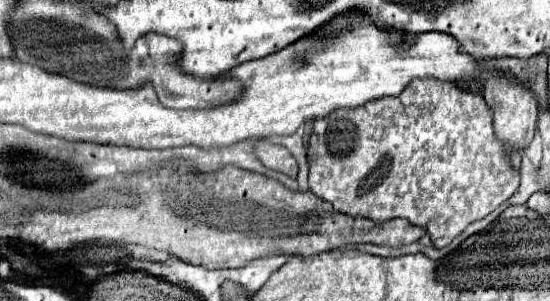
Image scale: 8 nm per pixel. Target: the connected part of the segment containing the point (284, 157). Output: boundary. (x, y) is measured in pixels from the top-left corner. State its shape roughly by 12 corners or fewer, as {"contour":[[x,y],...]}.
{"contour":[[258,140],[258,160],[288,176],[298,172],[294,156],[284,146]]}

